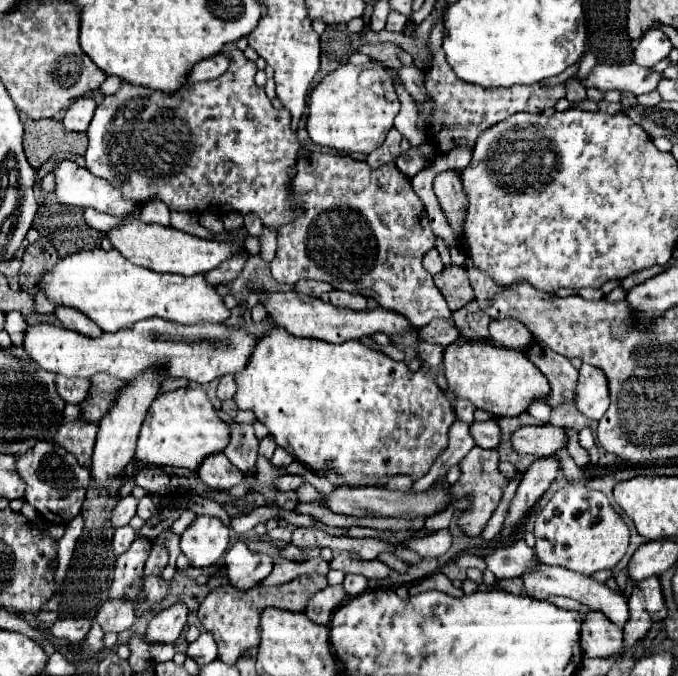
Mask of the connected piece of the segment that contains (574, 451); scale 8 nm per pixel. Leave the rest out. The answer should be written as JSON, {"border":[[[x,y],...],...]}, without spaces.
{"border":[[[566,428],[568,432],[568,454],[574,458],[574,462],[580,466],[580,468],[586,468],[590,464],[590,456],[588,452],[578,444],[578,434],[572,430],[572,428]]]}

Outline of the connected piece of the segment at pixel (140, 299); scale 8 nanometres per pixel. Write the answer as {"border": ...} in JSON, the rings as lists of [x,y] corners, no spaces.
{"border":[[[98,248],[60,258],[52,272],[44,274],[38,288],[44,290],[56,306],[66,304],[84,312],[104,332],[116,332],[118,328],[152,316],[160,316],[178,324],[224,322],[230,318],[224,298],[204,274],[194,274],[188,278],[178,274],[158,274],[148,268],[138,268],[118,250],[104,252]]]}

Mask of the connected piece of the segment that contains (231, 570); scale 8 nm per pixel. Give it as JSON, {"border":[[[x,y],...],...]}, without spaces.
{"border":[[[234,542],[234,546],[226,552],[224,560],[228,570],[228,580],[238,590],[256,588],[264,578],[270,576],[274,568],[270,556],[250,552],[244,542]]]}

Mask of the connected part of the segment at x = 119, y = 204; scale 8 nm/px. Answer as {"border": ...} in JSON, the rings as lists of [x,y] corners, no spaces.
{"border":[[[64,160],[54,168],[56,174],[56,196],[68,206],[92,206],[100,212],[124,218],[140,208],[134,200],[126,200],[108,180],[90,174],[86,168]]]}

